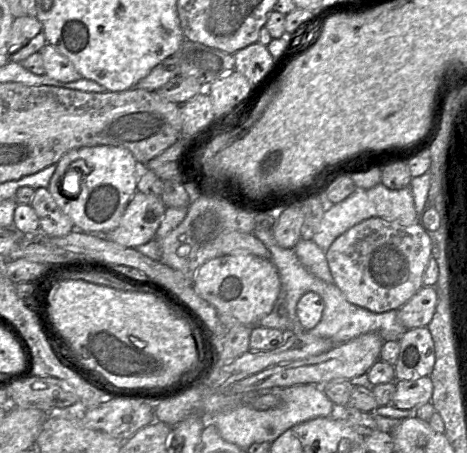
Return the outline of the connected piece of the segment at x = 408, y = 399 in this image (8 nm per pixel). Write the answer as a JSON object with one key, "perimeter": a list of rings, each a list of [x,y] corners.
{"perimeter":[[[430,376],[416,380],[397,380],[392,405],[402,410],[416,410],[421,405],[430,402],[433,393],[433,383]]]}

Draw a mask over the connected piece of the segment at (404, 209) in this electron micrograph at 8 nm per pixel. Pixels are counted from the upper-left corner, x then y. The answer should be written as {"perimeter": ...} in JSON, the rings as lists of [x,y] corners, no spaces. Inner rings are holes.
{"perimeter":[[[382,183],[370,189],[356,187],[355,191],[343,201],[337,204],[327,204],[312,240],[326,253],[336,238],[356,224],[372,217],[379,217],[403,226],[419,224],[411,188],[408,186],[400,190],[391,190]]]}

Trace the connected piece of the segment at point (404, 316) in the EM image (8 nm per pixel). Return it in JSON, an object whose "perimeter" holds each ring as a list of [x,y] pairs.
{"perimeter":[[[423,286],[402,307],[398,319],[406,329],[427,327],[433,318],[437,305],[437,291],[434,286]]]}

